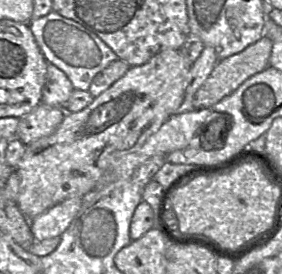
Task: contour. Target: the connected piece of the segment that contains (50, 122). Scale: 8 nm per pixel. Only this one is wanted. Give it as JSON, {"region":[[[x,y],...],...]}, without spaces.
{"region":[[[39,104],[19,119],[16,137],[25,145],[55,132],[65,117],[63,107]]]}

